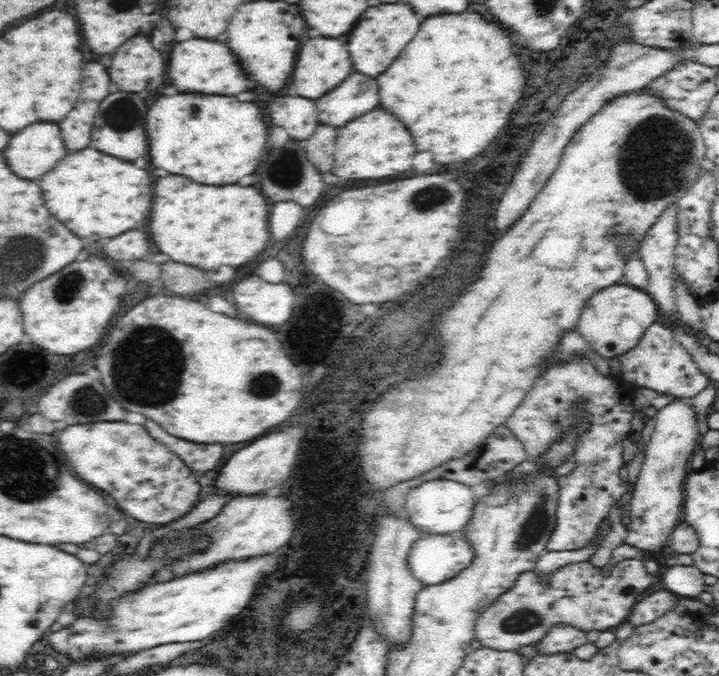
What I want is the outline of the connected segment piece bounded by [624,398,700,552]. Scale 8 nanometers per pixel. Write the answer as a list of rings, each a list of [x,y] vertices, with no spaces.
[[[676,398],[660,408],[650,442],[645,446],[645,460],[634,485],[630,502],[631,523],[624,544],[643,551],[656,552],[668,544],[671,532],[682,522],[684,489],[688,458],[695,450],[700,431],[692,405]]]

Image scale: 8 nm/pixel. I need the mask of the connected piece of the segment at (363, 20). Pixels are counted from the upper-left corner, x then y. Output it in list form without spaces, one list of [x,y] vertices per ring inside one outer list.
[[[402,2],[368,8],[348,36],[348,50],[354,60],[354,68],[366,76],[378,76],[378,72],[384,72],[414,38],[422,20],[424,18],[420,14],[416,14],[408,4]]]

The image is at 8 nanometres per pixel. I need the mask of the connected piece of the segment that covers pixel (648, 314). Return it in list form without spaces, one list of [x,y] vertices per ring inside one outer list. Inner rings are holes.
[[[621,281],[599,290],[587,300],[576,329],[588,341],[592,350],[596,350],[604,358],[612,358],[634,348],[646,329],[659,316],[658,306],[652,297],[643,289],[634,288]]]

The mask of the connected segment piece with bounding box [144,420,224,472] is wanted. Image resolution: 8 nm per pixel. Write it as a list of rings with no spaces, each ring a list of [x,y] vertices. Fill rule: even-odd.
[[[144,420],[144,426],[148,428],[148,432],[150,432],[150,436],[154,440],[166,444],[172,452],[176,452],[194,470],[200,470],[200,472],[212,470],[222,460],[222,450],[224,450],[222,444],[196,444],[196,442],[188,442],[188,440],[176,438],[172,434],[168,434],[154,420]]]

